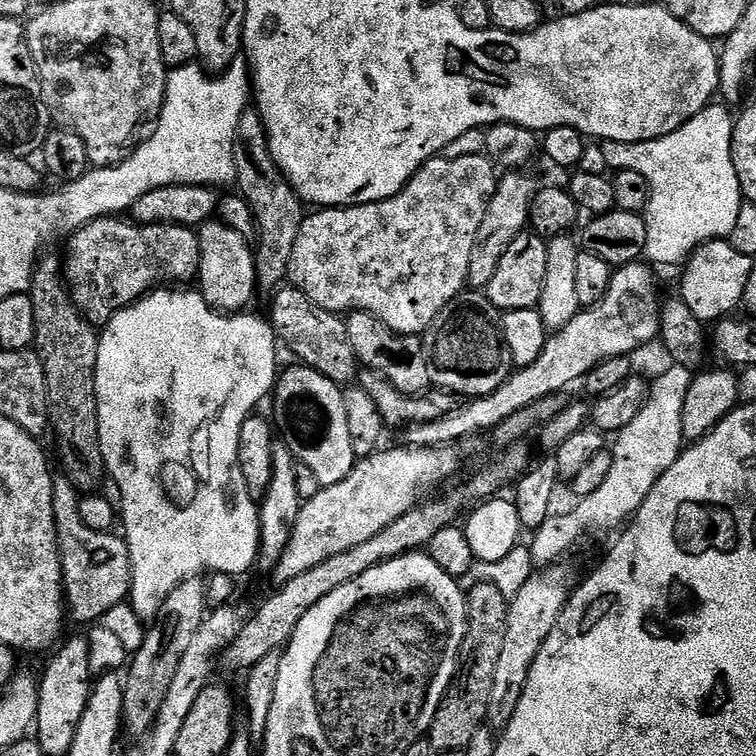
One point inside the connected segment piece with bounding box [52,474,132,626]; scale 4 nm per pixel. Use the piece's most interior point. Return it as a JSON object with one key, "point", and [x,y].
{"point":[97,574]}

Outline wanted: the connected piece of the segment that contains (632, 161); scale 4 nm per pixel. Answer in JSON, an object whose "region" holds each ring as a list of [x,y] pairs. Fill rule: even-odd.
{"region":[[[712,104],[674,134],[637,144],[609,140],[600,144],[609,169],[638,170],[650,186],[648,206],[642,215],[646,222],[644,256],[653,265],[683,265],[695,248],[711,240],[727,239],[734,229],[744,199],[733,162],[735,119],[729,112],[725,105]]]}

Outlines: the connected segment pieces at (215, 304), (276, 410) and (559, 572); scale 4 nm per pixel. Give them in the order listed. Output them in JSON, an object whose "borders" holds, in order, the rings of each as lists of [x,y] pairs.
{"borders":[[[[213,218],[198,229],[200,237],[200,271],[198,291],[212,309],[225,314],[240,314],[258,292],[256,283],[256,257],[249,241]]],[[[295,366],[279,373],[270,396],[271,419],[279,439],[286,445],[297,464],[310,466],[321,488],[329,488],[350,474],[358,457],[350,446],[350,426],[346,423],[345,389],[318,370]]],[[[548,566],[543,570],[537,571],[540,573],[537,576],[530,577],[517,590],[516,597],[511,597],[508,605],[508,621],[506,622],[506,642],[502,642],[502,655],[499,656],[498,666],[494,670],[494,690],[490,690],[487,723],[493,729],[503,730],[510,722],[510,718],[514,718],[514,710],[518,706],[518,698],[522,698],[522,690],[526,686],[526,678],[530,674],[530,666],[534,662],[538,650],[542,650],[542,642],[546,642],[550,630],[554,630],[554,622],[558,622],[558,618],[564,609],[564,603],[568,600],[570,595],[568,572],[560,567],[564,566]]]]}

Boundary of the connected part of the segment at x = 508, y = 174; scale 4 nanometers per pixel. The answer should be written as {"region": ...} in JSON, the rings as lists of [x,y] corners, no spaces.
{"region":[[[508,170],[496,181],[496,189],[490,198],[490,206],[486,206],[486,218],[482,218],[478,238],[474,238],[474,250],[470,253],[467,282],[469,289],[487,289],[490,278],[494,278],[498,270],[498,262],[502,262],[502,254],[510,250],[510,242],[514,242],[514,238],[518,238],[521,232],[529,227],[528,215],[532,200],[538,191],[538,184],[524,175],[528,174],[520,170]]]}

